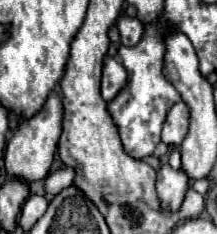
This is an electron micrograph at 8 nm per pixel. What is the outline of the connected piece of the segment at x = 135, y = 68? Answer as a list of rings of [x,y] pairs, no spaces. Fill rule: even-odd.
[[[147,26],[141,42],[133,48],[119,48],[119,56],[123,60],[123,66],[127,70],[127,90],[125,96],[119,94],[115,100],[109,102],[109,112],[113,120],[117,122],[117,128],[121,132],[121,140],[125,144],[125,150],[141,160],[145,156],[151,156],[155,152],[155,146],[161,142],[161,128],[165,122],[167,110],[181,100],[173,84],[167,84],[161,68],[163,68],[163,38],[161,30],[153,26]]]

